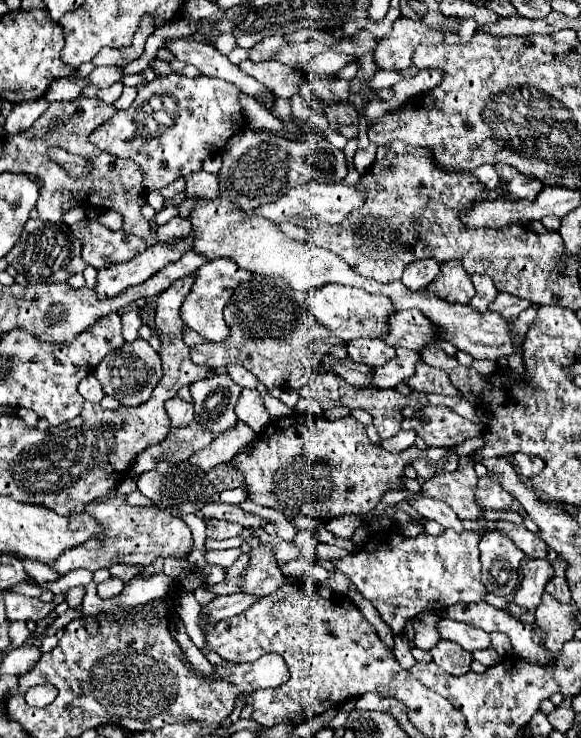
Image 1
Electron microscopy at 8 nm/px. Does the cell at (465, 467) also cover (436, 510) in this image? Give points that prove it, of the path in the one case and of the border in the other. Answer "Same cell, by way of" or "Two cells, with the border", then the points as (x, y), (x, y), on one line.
Two cells, with the border (423, 496), (438, 499), (439, 501), (445, 502), (459, 516), (459, 519), (462, 520)

